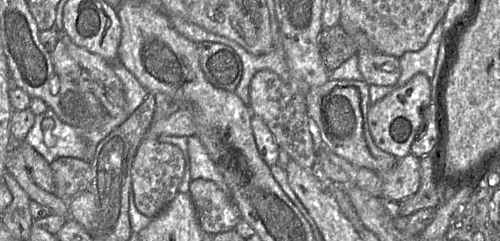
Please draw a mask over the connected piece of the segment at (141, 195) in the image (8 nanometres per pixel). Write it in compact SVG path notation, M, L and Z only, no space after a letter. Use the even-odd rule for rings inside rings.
M145 136L132 162L132 191L137 209L149 218L159 215L175 198L184 176L184 156L173 144Z

